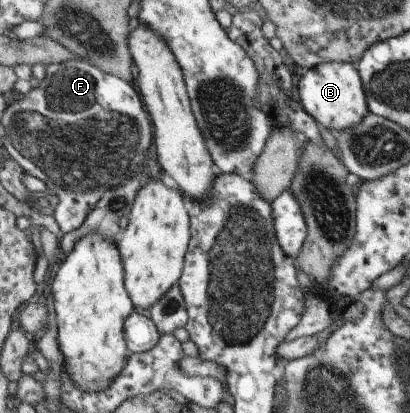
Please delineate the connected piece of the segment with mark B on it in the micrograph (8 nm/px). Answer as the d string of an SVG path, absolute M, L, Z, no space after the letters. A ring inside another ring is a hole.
M327 62L314 65L307 71L301 71L298 82L295 86L302 109L329 132L350 130L361 123L368 112L361 80L350 63Z

